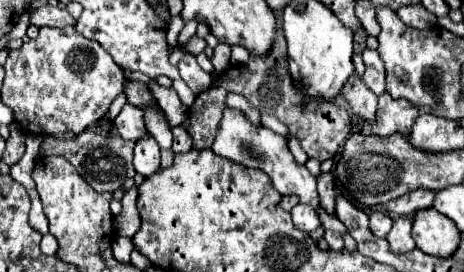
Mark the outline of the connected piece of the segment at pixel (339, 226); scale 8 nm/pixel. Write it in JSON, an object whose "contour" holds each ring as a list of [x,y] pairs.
{"contour":[[[317,210],[320,221],[325,229],[338,232],[341,235],[347,234],[347,228],[336,218],[336,216],[330,216],[324,212],[324,210]]]}

